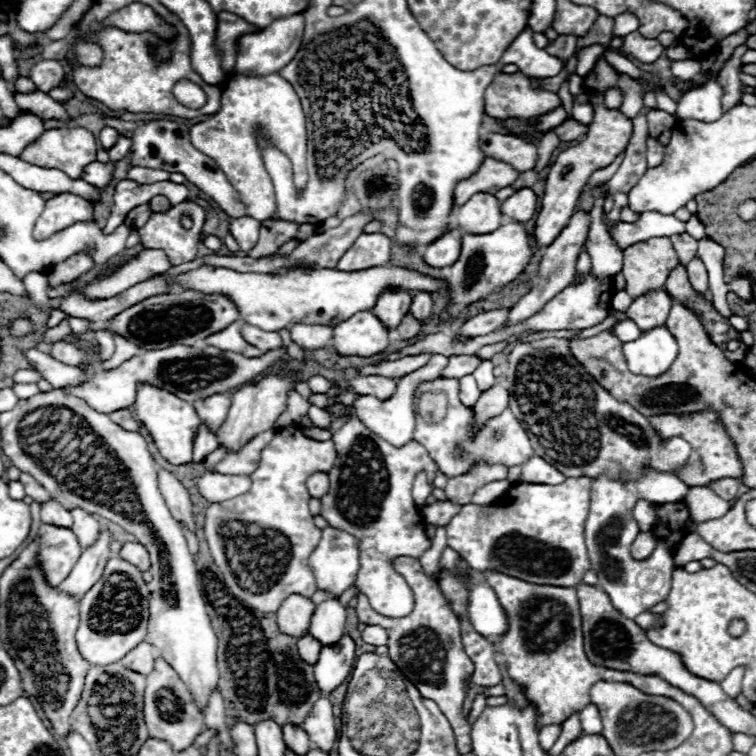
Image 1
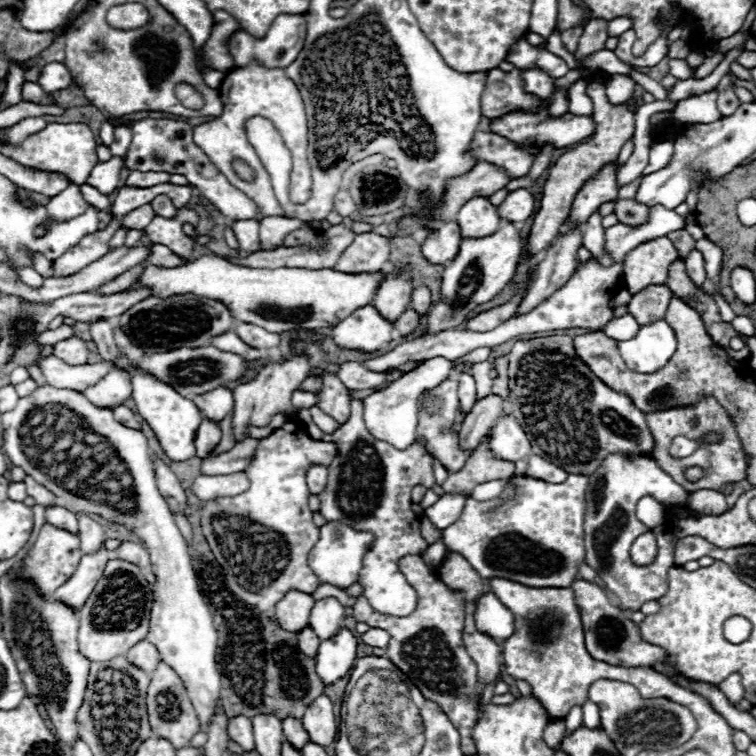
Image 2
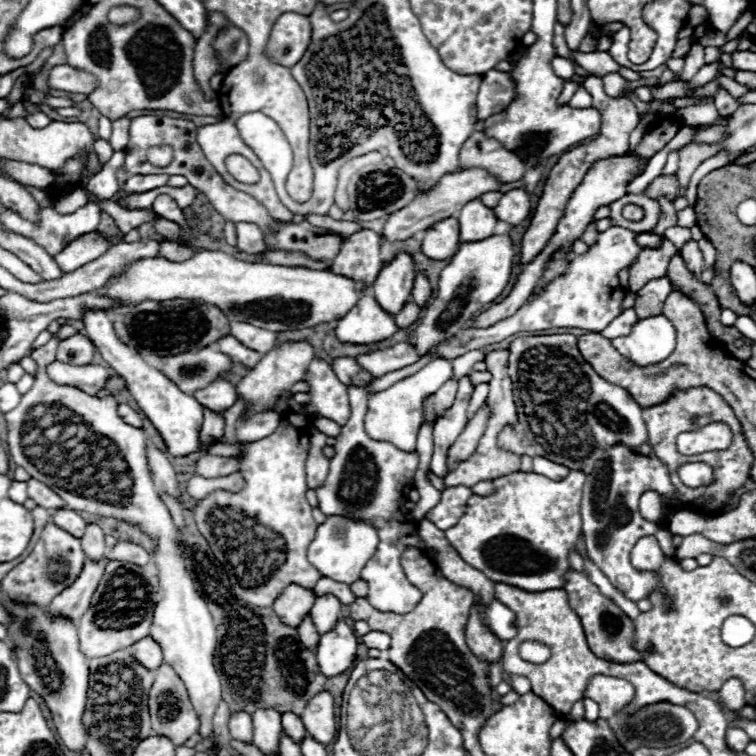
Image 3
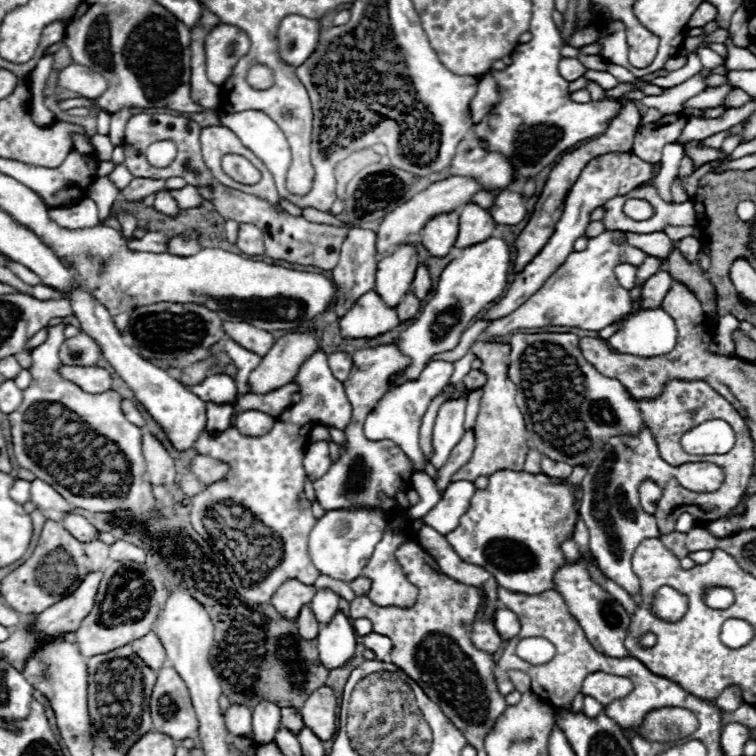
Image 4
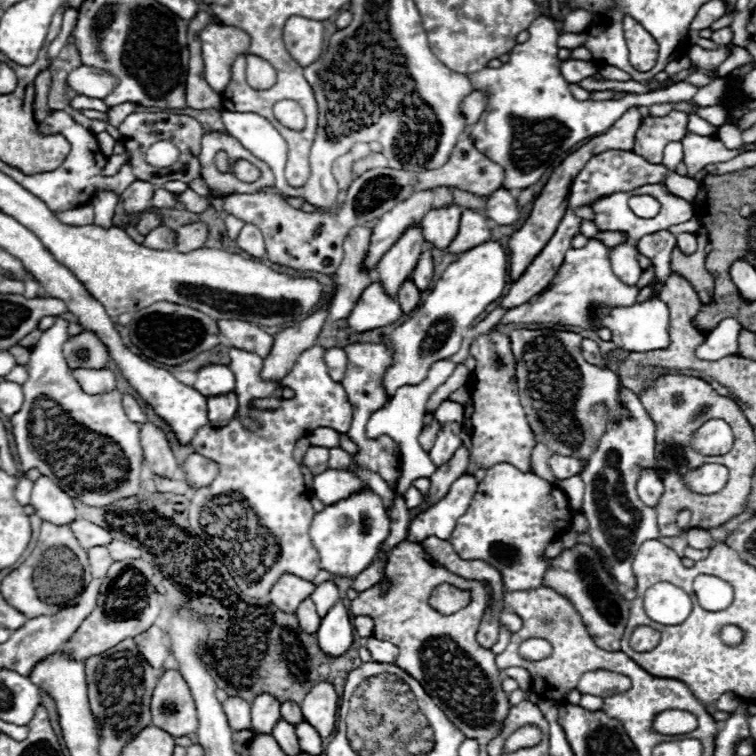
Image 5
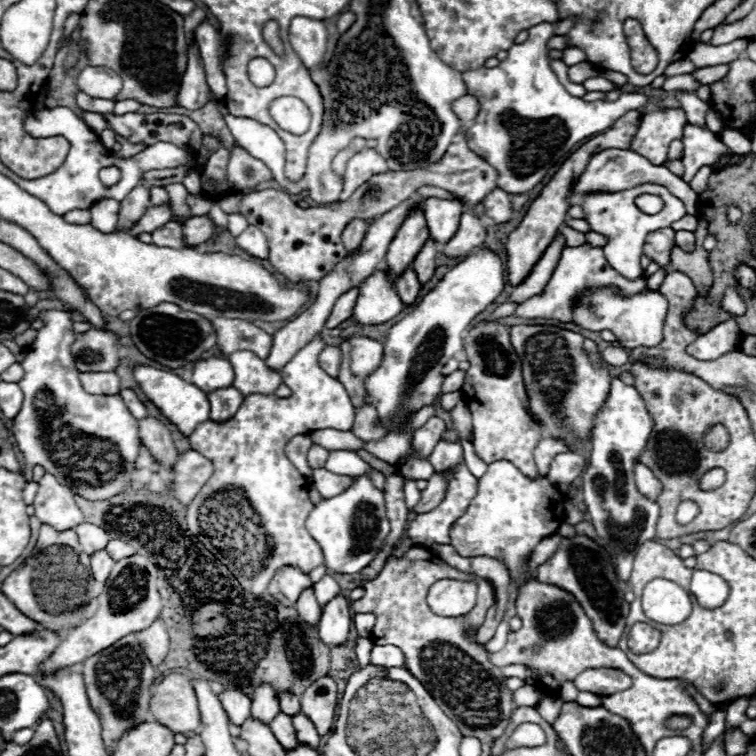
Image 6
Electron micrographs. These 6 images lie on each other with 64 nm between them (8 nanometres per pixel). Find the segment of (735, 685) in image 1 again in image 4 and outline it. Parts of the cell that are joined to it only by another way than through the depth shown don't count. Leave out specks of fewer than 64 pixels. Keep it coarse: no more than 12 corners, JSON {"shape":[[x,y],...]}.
{"shape":[[729,686],[718,698],[722,712],[735,711],[743,703],[738,686]]}

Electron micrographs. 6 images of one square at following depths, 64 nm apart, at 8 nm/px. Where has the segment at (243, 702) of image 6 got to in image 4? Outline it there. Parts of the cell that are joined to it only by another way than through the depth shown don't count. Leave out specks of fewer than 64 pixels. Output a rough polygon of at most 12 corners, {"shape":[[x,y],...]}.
{"shape":[[230,704],[224,718],[230,734],[252,732],[252,710]]}

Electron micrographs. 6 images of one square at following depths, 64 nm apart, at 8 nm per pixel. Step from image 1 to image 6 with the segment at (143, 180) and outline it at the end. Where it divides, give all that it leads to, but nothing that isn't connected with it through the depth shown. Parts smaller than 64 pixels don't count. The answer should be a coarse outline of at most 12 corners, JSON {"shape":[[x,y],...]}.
{"shape":[[148,186],[120,202],[116,230],[130,230],[150,206]]}

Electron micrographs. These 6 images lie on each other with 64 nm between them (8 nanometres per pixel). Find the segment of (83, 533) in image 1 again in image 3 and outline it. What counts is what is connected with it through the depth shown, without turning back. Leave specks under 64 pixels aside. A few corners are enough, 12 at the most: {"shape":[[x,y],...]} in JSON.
{"shape":[[88,524],[82,550],[92,562],[106,556],[104,532]]}

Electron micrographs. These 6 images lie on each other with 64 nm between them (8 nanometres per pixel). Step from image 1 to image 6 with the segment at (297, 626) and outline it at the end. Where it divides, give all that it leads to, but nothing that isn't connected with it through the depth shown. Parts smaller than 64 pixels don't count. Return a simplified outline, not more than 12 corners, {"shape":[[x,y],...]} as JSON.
{"shape":[[282,566],[268,592],[278,602],[294,606],[300,592],[312,586],[294,566]]}

